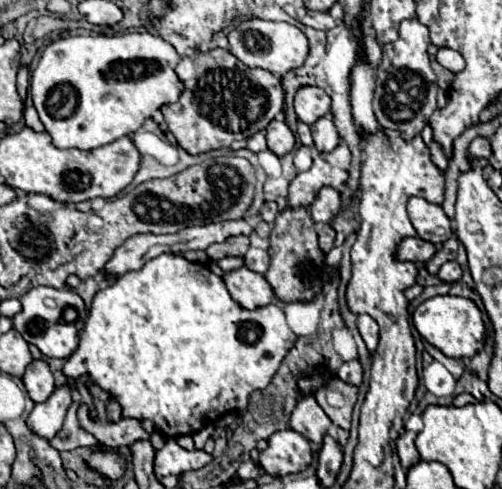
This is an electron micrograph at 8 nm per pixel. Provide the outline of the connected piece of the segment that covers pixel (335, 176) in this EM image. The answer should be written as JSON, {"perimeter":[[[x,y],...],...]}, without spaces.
{"perimeter":[[[341,141],[331,153],[319,153],[321,161],[313,161],[309,171],[297,173],[289,185],[289,205],[291,207],[309,207],[323,185],[339,189],[349,177],[351,151],[345,141]]]}

